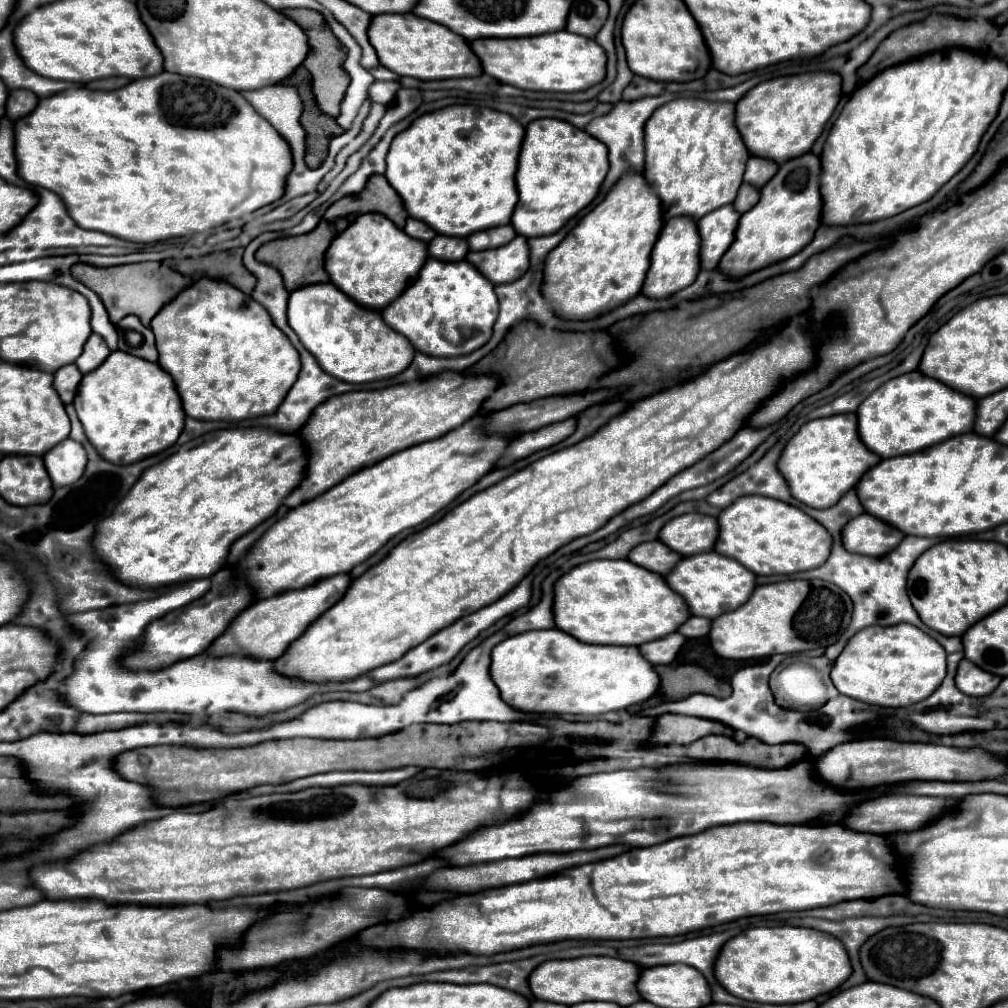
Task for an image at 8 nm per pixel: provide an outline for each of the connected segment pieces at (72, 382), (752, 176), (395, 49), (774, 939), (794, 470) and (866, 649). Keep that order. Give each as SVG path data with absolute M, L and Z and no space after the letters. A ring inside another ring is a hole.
M69 363L69 365L61 367L59 371L55 371L53 387L59 393L63 403L71 403L73 401L75 391L77 391L77 387L81 383L81 377L83 377L83 373L75 367L75 363Z
M751 157L747 161L747 171L745 171L745 177L743 181L745 183L751 183L755 185L757 189L763 187L763 183L767 183L775 173L777 173L779 165L771 159L763 159L763 157Z
M375 15L369 25L369 41L377 51L377 57L383 67L395 71L397 75L407 75L423 81L433 79L451 79L451 77L477 77L481 75L479 59L467 45L467 41L455 35L451 29L441 23L407 15ZM451 73L475 73L475 75L451 75Z
M753 927L727 941L715 959L715 979L731 995L757 1003L801 1003L835 991L851 975L839 939L807 927Z
M845 413L805 423L785 445L777 467L797 501L821 509L835 505L849 489L857 485L861 475L879 461L881 459L871 453L857 435L857 415Z
M911 623L891 627L871 625L855 633L831 669L841 695L881 707L907 707L927 699L945 677L945 649Z

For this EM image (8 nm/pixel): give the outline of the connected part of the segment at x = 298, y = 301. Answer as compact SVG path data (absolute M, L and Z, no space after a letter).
M333 283L301 287L289 297L289 325L299 335L305 349L323 363L337 379L347 383L369 383L389 379L409 367L415 347L407 337L393 331L379 311L361 307Z

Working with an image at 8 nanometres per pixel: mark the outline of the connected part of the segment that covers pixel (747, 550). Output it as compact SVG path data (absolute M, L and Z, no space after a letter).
M751 495L737 499L717 515L719 537L713 551L745 565L755 575L793 575L819 567L831 551L831 535L801 509L777 499Z

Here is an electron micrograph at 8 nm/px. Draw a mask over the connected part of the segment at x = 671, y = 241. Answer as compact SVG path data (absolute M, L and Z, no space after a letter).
M691 217L669 219L663 225L661 237L653 247L651 267L647 271L647 279L645 279L641 293L645 293L647 297L653 297L653 299L663 299L663 297L669 297L675 291L681 291L687 285L691 285L695 281L699 269L701 269L699 247L701 247L701 237L699 237L695 219L691 219Z

